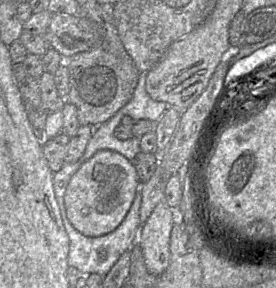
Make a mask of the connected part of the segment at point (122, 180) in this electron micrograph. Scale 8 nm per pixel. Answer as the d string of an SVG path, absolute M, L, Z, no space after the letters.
M99 150L69 181L64 196L67 217L86 237L109 234L124 220L139 190L140 180L133 163L116 151Z

